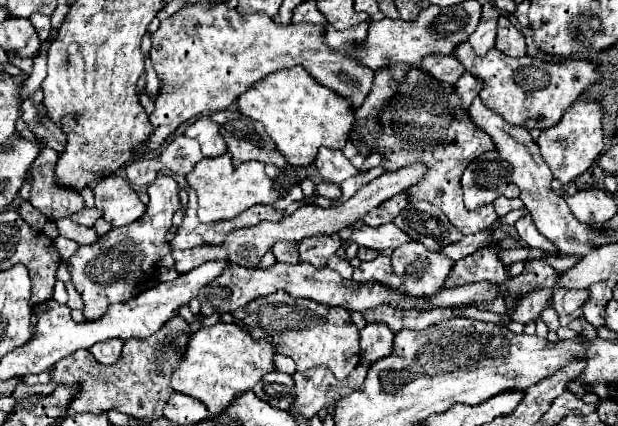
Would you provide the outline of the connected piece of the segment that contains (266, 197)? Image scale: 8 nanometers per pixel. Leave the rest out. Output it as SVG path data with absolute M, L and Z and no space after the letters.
M223 154L217 158L203 158L201 162L197 162L193 172L187 176L187 182L197 192L197 198L199 198L197 216L201 222L229 220L255 204L275 204L279 200L279 194L281 196L287 194L287 188L277 190L275 178L265 176L263 162L243 162L239 166L233 166L233 160L229 158L229 154Z

